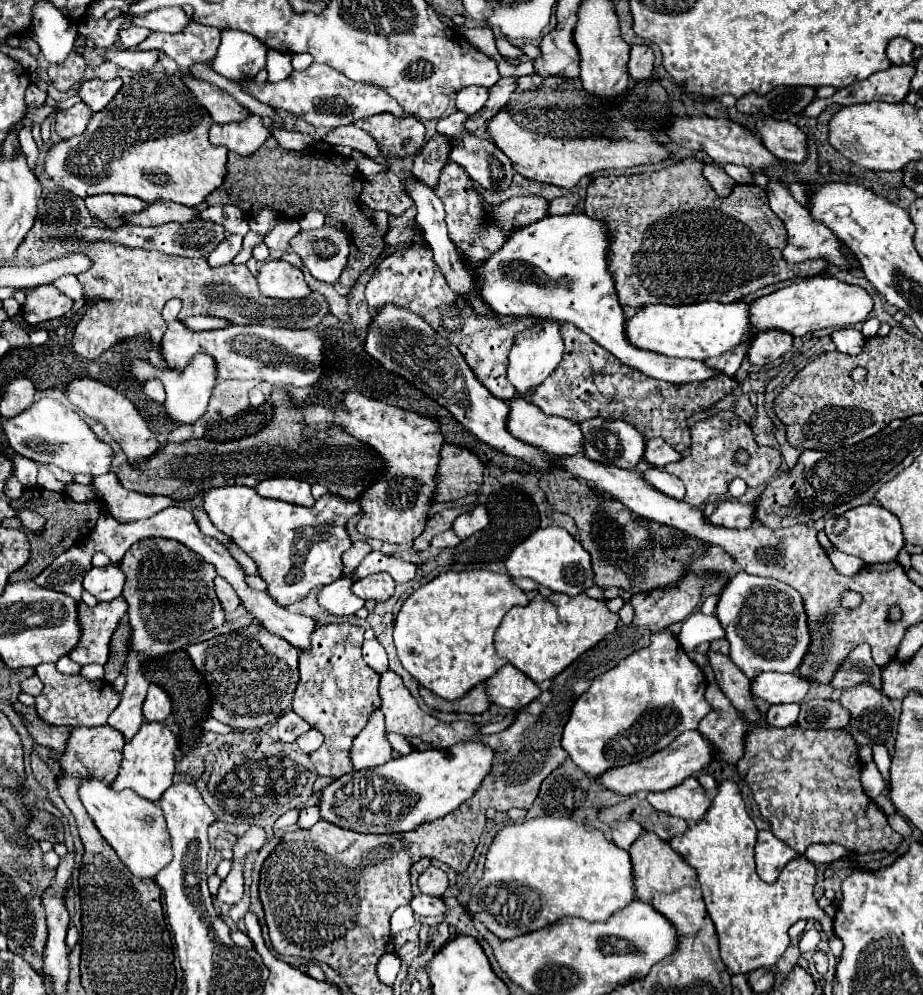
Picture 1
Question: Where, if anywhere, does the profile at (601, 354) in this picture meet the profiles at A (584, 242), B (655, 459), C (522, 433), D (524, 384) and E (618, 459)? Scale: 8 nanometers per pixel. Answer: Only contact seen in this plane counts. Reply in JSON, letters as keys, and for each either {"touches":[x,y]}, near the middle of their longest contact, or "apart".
{"A":{"touches":[628,364]},"B":{"touches":[666,442]},"C":{"touches":[564,418]},"D":{"touches":[562,339]},"E":{"touches":[616,418]}}

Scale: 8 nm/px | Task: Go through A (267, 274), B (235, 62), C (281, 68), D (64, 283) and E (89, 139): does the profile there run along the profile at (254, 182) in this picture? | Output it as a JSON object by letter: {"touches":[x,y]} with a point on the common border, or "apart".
{"A":"apart","B":"apart","C":"apart","D":"apart","E":{"touches":[224,177]}}

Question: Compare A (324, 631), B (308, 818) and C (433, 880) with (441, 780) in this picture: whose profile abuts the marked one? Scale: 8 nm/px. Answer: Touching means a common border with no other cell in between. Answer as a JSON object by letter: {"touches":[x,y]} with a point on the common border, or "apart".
{"A":{"touches":[344,774]},"B":{"touches":[319,811]},"C":"apart"}

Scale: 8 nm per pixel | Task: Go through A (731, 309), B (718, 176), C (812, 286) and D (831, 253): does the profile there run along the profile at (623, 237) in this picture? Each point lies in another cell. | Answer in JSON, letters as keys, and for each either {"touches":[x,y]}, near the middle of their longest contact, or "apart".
{"A":{"touches":[692,303]},"B":{"touches":[712,186]},"C":{"touches":[808,277]},"D":{"touches":[787,235]}}

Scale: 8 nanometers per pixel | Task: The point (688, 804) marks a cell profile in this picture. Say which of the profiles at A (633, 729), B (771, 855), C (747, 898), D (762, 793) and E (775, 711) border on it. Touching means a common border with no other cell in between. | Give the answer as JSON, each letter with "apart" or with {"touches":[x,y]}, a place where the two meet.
{"A":"apart","B":"apart","C":{"touches":[704,813]},"D":"apart","E":"apart"}

